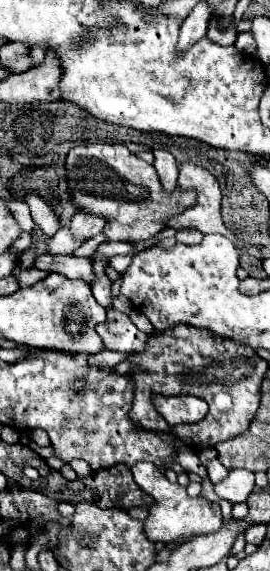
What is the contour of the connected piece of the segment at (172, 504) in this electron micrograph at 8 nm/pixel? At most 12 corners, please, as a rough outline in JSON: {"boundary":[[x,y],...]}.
{"boundary":[[153,463],[131,467],[153,499],[149,541],[171,545],[217,533],[221,507],[189,497]]}

